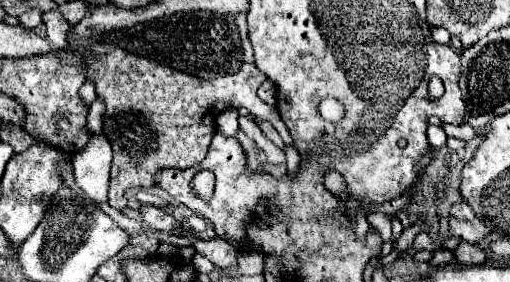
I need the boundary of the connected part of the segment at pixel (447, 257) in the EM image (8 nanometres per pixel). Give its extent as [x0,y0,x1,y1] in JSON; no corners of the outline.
[429,248,455,266]

